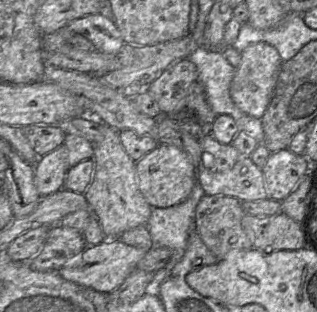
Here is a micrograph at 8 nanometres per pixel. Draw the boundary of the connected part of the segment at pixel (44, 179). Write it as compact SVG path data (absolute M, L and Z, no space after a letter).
M63 144L39 157L34 166L34 182L39 195L47 196L63 188L68 169L68 152Z

